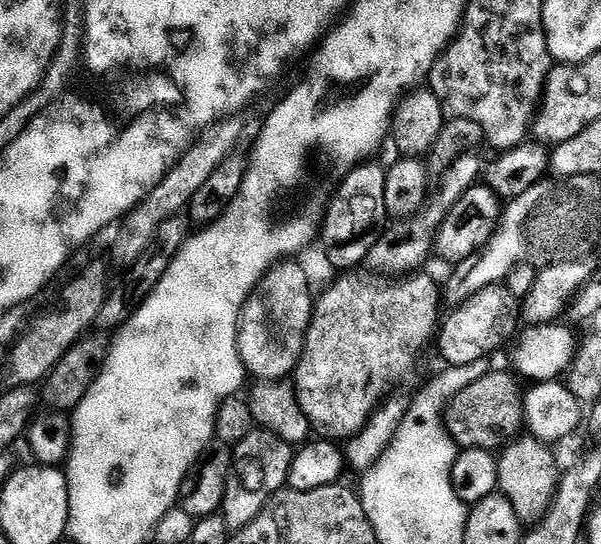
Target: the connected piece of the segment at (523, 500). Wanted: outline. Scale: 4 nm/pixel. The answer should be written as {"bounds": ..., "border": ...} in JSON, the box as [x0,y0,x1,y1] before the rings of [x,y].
{"bounds":[498,437,560,525],"border":[[[535,437],[527,438],[515,439],[501,452],[498,459],[498,487],[506,494],[503,495],[505,502],[510,503],[523,524],[538,525],[549,513],[558,491],[560,468],[554,456],[555,448],[551,444]]]}

